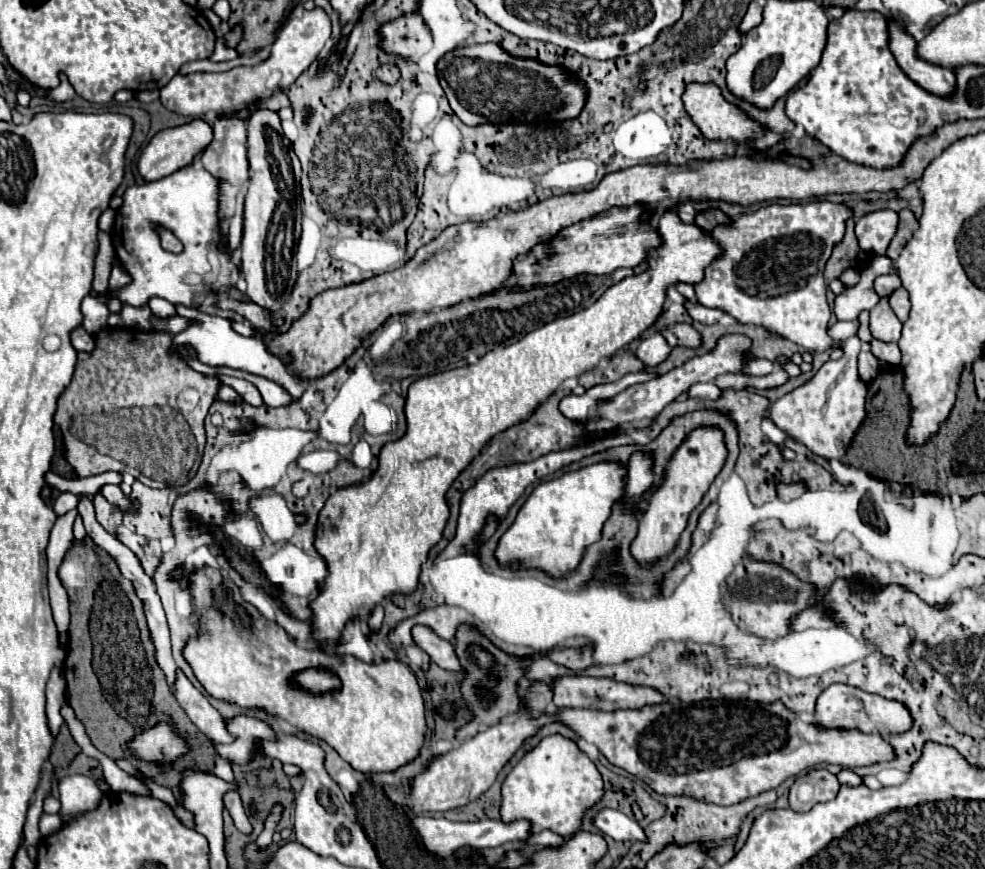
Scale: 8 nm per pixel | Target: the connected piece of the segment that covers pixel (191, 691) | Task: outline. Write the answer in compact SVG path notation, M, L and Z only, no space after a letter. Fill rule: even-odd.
M178 671L176 679L176 699L186 711L190 721L212 741L212 743L232 743L236 737L226 729L222 715L208 703L208 699Z

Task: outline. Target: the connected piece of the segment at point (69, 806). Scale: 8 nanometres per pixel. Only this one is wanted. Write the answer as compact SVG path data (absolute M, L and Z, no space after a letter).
M84 775L64 777L60 779L58 787L62 789L62 815L66 815L64 821L74 819L74 815L82 811L90 811L90 807L96 807L98 799L102 797L102 791L94 785L94 781Z

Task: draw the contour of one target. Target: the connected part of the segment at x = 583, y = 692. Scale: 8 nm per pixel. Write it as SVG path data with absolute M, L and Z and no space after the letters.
M560 677L554 681L554 705L558 709L568 707L586 707L600 711L616 711L616 709L642 709L646 705L666 703L666 695L654 691L652 687L634 687L628 683L618 683L614 679L596 679L596 677Z

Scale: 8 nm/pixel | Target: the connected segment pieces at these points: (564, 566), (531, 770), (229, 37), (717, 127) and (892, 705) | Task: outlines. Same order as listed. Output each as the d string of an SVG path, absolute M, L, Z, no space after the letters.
M600 461L540 483L520 507L510 529L500 537L494 551L498 565L510 571L538 569L554 579L574 571L586 547L602 537L602 527L614 503L622 497L626 479L628 469L620 461Z
M560 733L544 737L532 751L528 751L502 783L500 819L514 823L518 819L530 821L530 833L550 829L562 837L576 833L590 807L604 797L604 781L594 761L578 747L574 739Z
M238 23L238 25L230 27L230 29L224 33L224 43L226 43L226 47L236 49L236 47L238 47L238 43L242 41L242 33L244 33L242 23Z
M688 83L684 93L682 93L682 103L684 103L684 109L690 115L692 123L710 141L728 141L728 139L732 139L736 143L756 143L756 141L762 141L768 133L768 129L760 121L754 121L738 105L726 101L720 87L714 85L714 83Z
M832 683L816 699L814 725L822 729L842 729L842 731L858 729L862 733L880 733L882 737L892 737L892 735L902 735L910 731L914 725L914 717L902 701L872 695L844 683Z

